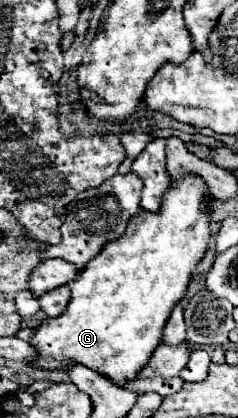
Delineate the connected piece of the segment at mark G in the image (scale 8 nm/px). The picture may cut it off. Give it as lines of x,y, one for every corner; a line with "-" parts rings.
188,174
182,182
172,182
158,214
146,214
146,210
142,210
138,218
130,222
126,234
118,238
118,242
110,242
110,246
92,258
82,274
68,284
72,298
66,310
56,318
46,318
30,338
30,344
36,350
30,364
44,370
68,370
72,364
82,364
106,376
116,386
136,380
138,372
150,360
150,354
162,342
162,330
168,322
170,310
186,294
192,270
204,258
210,240
208,202
210,196
206,194
206,186
202,186
198,178
190,178

